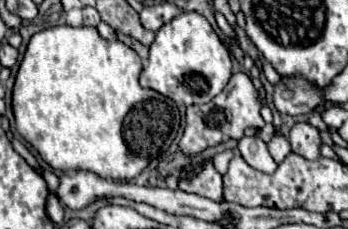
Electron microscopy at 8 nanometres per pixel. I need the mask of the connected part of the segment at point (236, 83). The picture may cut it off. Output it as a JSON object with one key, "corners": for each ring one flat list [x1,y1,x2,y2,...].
{"corners":[[235,73,227,87,209,103,205,105,191,105,187,107,187,127,179,141,181,151,185,153,199,153,211,145,217,145,227,139,241,139,247,127,261,129,265,125,261,113,261,103,257,97,257,89,247,73]]}

